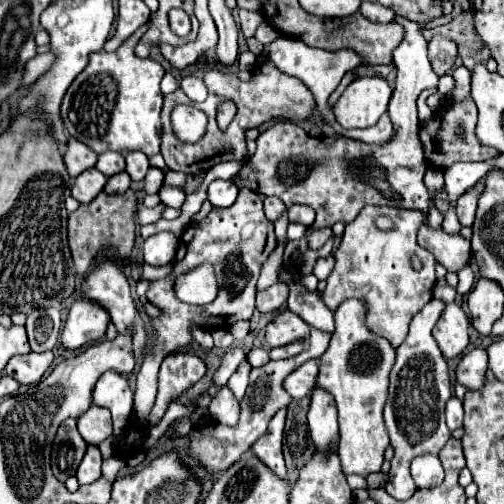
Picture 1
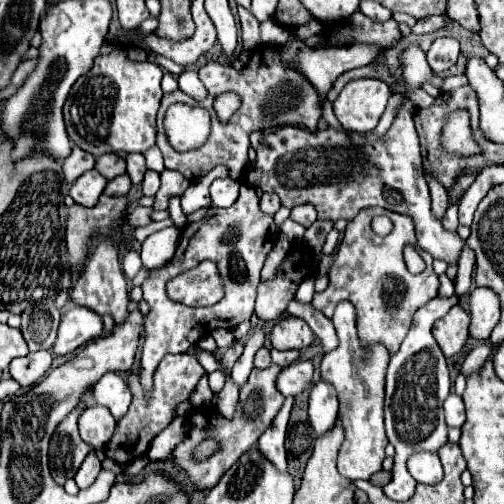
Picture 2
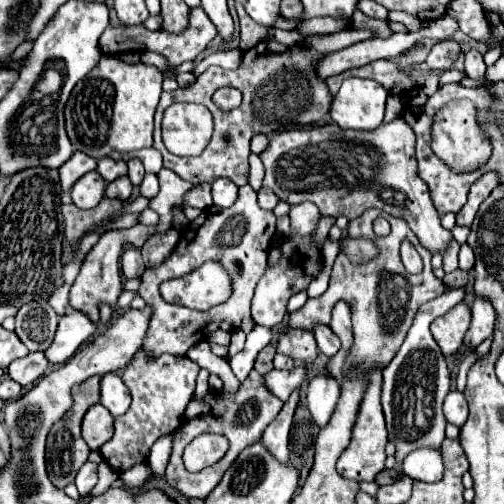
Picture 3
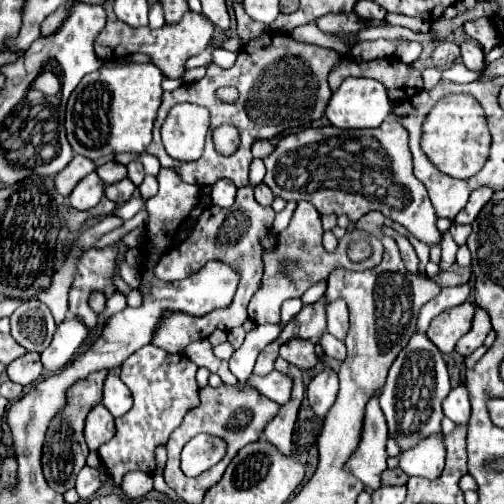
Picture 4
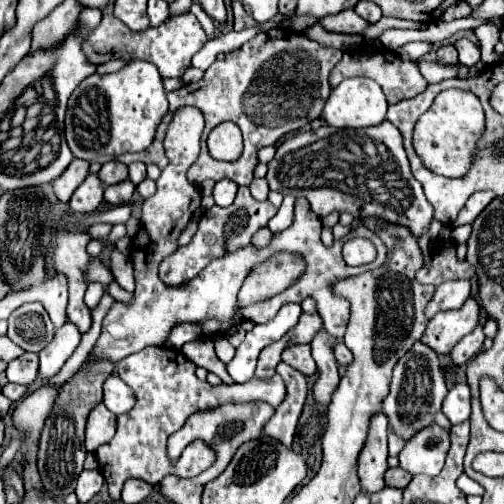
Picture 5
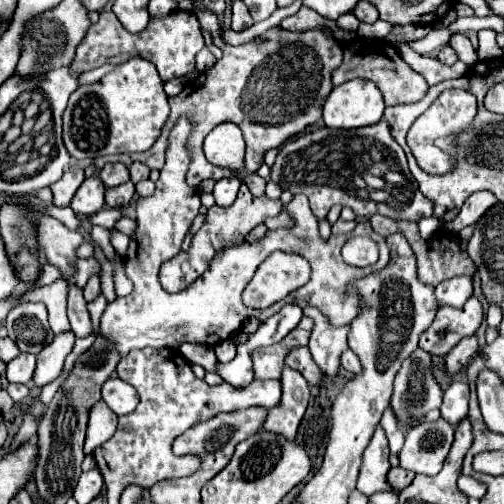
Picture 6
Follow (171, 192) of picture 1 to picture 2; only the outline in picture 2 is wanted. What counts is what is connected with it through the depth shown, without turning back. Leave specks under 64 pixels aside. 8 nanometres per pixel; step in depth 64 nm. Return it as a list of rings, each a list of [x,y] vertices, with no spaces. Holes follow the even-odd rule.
[[[170,198],[170,208],[168,210],[170,210],[170,218],[172,218],[174,226],[178,230],[182,230],[186,226],[186,216],[184,216],[184,212],[180,208],[180,198]]]

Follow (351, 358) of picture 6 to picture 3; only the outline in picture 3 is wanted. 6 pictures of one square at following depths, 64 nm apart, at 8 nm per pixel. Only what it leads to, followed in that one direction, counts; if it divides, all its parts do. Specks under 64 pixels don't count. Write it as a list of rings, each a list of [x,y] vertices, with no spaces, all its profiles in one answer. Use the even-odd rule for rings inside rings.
[[[316,326],[314,336],[316,336],[318,348],[320,348],[322,354],[334,356],[340,350],[340,340],[334,336],[334,332],[328,326]]]

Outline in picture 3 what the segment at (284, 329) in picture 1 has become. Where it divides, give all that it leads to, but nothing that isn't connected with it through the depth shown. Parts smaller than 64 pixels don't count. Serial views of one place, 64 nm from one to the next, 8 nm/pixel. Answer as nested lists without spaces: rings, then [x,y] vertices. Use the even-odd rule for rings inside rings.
[[[286,330],[286,332],[280,332],[278,352],[284,356],[290,356],[298,366],[302,366],[316,360],[318,346],[314,336],[308,334],[306,330],[294,330],[294,332]]]

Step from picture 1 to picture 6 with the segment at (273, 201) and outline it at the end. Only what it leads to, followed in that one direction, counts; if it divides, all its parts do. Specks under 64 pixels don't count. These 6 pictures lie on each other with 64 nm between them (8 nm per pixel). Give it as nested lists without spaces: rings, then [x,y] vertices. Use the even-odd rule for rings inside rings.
[[[252,174],[252,176],[242,176],[242,182],[250,188],[250,192],[254,196],[262,196],[264,194],[264,188],[266,188],[266,180],[260,178],[258,174]]]

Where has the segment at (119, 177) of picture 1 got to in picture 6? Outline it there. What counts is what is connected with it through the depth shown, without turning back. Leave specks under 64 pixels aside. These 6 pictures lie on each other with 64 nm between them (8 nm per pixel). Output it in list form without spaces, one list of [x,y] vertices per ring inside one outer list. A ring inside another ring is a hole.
[[[124,182],[120,186],[106,188],[106,206],[122,208],[132,200],[132,194],[134,194],[134,184],[132,182]]]

